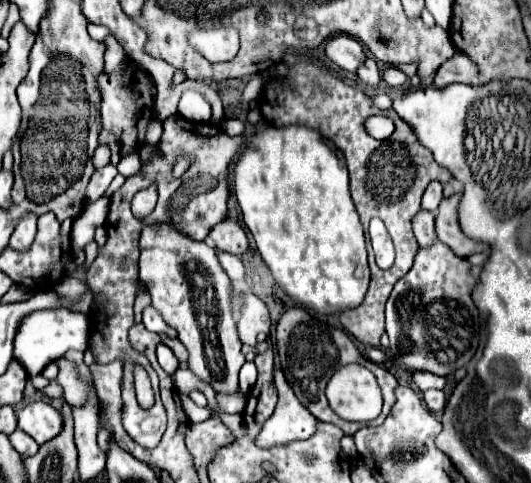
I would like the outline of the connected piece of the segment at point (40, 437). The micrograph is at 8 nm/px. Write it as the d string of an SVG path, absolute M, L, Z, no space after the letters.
M33 402L17 412L19 428L39 446L53 440L63 430L63 416L47 402Z

